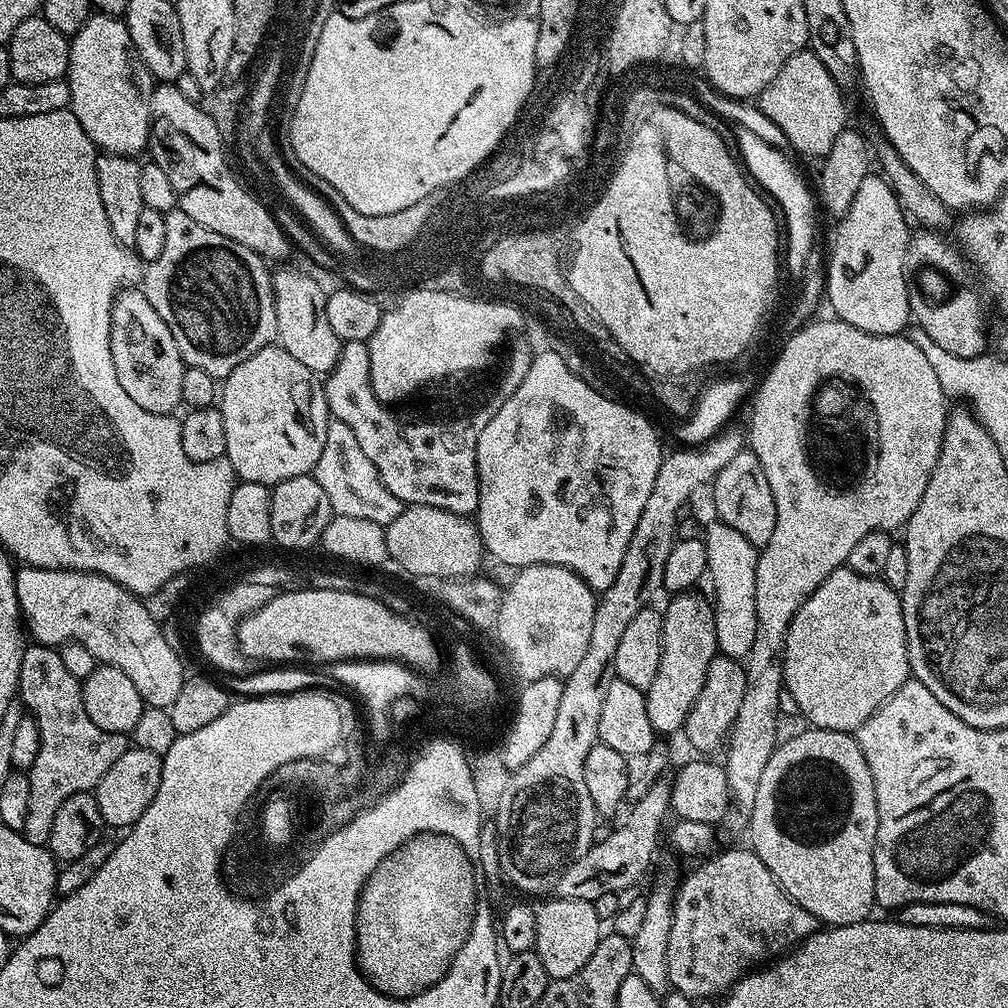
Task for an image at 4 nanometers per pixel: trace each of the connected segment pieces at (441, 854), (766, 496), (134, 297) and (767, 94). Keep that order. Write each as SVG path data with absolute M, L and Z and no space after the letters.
M416 828L416 832L408 832L404 840L396 840L376 864L368 864L368 876L360 880L360 888L356 888L356 904L354 909L354 938L356 939L356 962L364 974L364 981L376 992L380 992L380 1000L388 1000L388 1004L412 1004L412 1000L420 1000L420 996L428 996L432 988L440 988L448 976L452 976L452 968L456 968L456 960L460 960L460 952L468 948L468 940L472 940L472 932L476 932L476 920L480 920L480 900L490 900L484 889L486 880L479 869L479 852L468 852L464 848L464 840L460 836L452 836L452 832L444 832L444 828Z
M742 450L734 454L733 460L718 470L715 480L710 485L712 504L716 507L718 520L726 526L738 530L742 537L755 546L763 546L770 542L770 534L774 534L776 507L774 494L770 494L770 482L766 482L766 470L762 470L762 462L751 450Z
M128 286L116 293L109 344L114 374L118 374L122 390L126 390L142 410L166 416L175 413L176 407L181 407L185 362L174 342L174 334L170 334L170 326L162 322L158 310L150 306L139 287Z
M805 48L783 63L779 75L757 96L756 104L770 118L773 127L786 135L796 151L822 158L848 124L842 92L841 85L834 82L822 60L811 49Z

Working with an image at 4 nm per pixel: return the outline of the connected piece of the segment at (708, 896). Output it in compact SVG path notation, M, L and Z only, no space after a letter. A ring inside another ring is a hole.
M744 848L709 855L703 862L697 863L700 865L685 880L683 877L679 881L676 890L674 922L670 926L670 942L666 945L668 983L675 991L697 1002L708 1000L711 996L723 997L743 976L767 965L770 958L785 955L818 930L814 914L810 914L810 910L802 910L802 906L798 906L798 902L782 890L774 874L766 870L755 852Z

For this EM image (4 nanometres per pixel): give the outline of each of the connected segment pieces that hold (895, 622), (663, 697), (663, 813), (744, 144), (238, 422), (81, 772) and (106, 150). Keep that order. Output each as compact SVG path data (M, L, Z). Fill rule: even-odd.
M847 566L836 568L824 579L822 586L818 586L818 590L814 590L814 594L810 594L810 598L806 598L806 602L802 602L802 606L794 614L788 632L784 635L782 663L784 665L784 687L787 695L794 698L796 712L799 715L804 715L811 727L825 728L835 732L855 733L856 729L862 726L862 722L866 722L866 718L870 718L870 714L874 714L874 710L878 710L892 697L894 690L898 690L898 686L902 686L910 679L908 643L906 642L904 615L900 605L900 592L890 587L883 578L863 576L854 570L850 570Z
M689 590L677 592L671 597L668 609L663 609L664 625L662 626L662 658L658 662L658 674L654 674L654 682L650 682L646 693L646 714L650 714L650 726L658 734L664 732L679 733L686 722L686 714L690 706L694 706L694 698L698 698L698 690L702 690L702 682L706 682L706 670L710 662L718 654L715 634L715 614L713 601L707 596L699 596L699 591Z
M666 778L666 780L656 781L652 789L629 810L628 821L621 828L613 827L610 838L606 838L606 842L593 843L592 847L586 850L586 854L582 854L582 858L578 858L570 866L566 866L563 874L556 879L555 895L562 898L578 898L595 902L598 898L602 898L602 894L627 893L627 888L634 887L647 874L648 867L652 864L652 855L656 852L656 843L660 840L660 830L664 826L664 819L670 816L671 802L672 780Z
M737 127L735 131L739 144L738 156L747 175L771 197L782 217L782 232L786 237L786 243L782 248L783 263L786 268L788 264L788 268L793 272L794 277L800 278L803 274L803 266L806 265L807 255L810 254L816 244L816 208L818 212L818 204L814 199L813 189L812 192L808 189L808 184L800 177L799 170L778 149L771 148L760 137L763 135L759 131L741 127Z
M269 346L258 350L258 354L250 354L246 362L234 366L232 373L224 377L218 407L225 422L226 459L232 463L241 481L249 480L271 486L286 478L315 473L322 446L326 446L330 413L324 386L317 373L302 366L294 354L279 346Z
M35 642L25 647L18 698L40 727L38 758L34 758L34 766L26 772L30 782L30 810L26 810L22 835L30 842L44 846L50 838L50 830L54 830L58 806L74 794L95 790L102 774L126 754L130 740L125 733L107 732L90 722L90 714L86 714L82 702L81 681L66 670L55 647Z
M103 14L89 16L82 30L71 37L66 79L70 88L70 111L74 118L78 118L78 122L82 122L82 130L86 130L86 134L101 153L136 158L141 155L140 151L144 152L149 147L154 81L147 66L137 56L128 25L121 17Z

